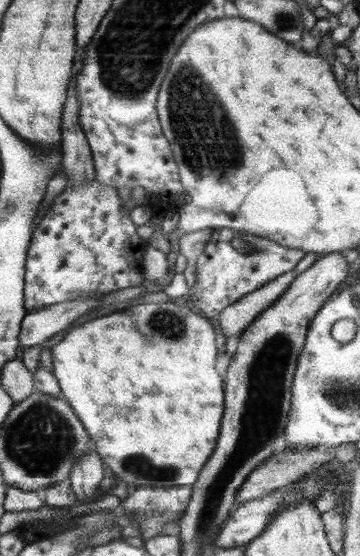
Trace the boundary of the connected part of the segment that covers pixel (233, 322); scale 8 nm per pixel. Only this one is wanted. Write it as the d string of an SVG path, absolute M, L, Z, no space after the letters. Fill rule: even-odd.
M289 271L278 276L277 279L266 282L257 290L245 293L233 304L227 305L218 320L225 337L235 335L239 337L243 331L269 308L288 288L296 277L294 271Z

